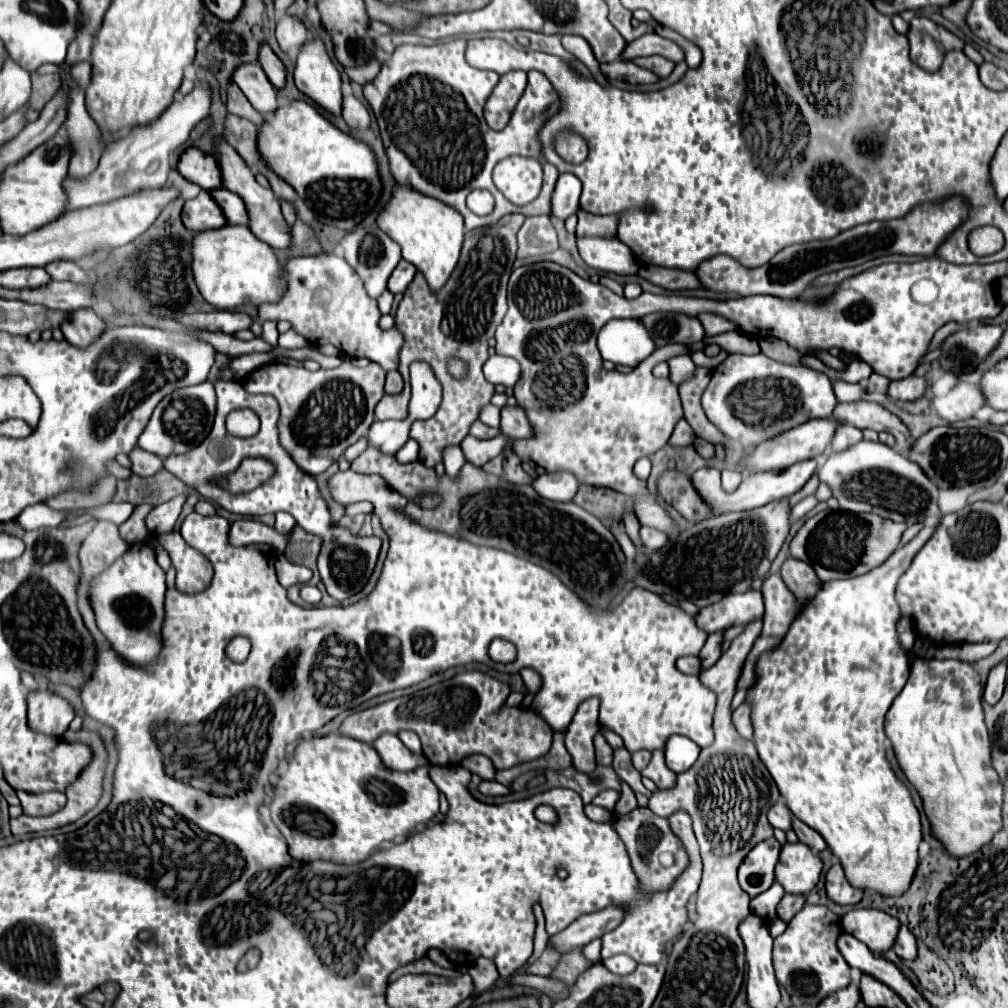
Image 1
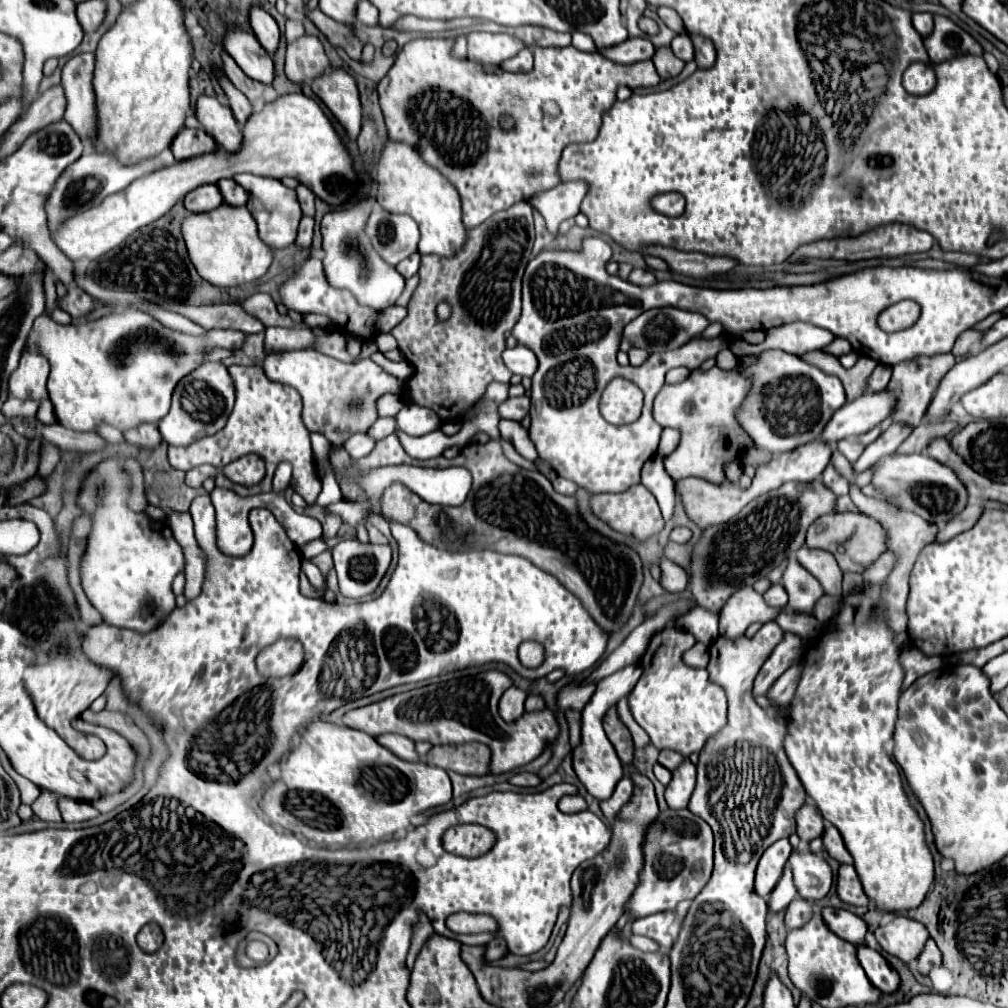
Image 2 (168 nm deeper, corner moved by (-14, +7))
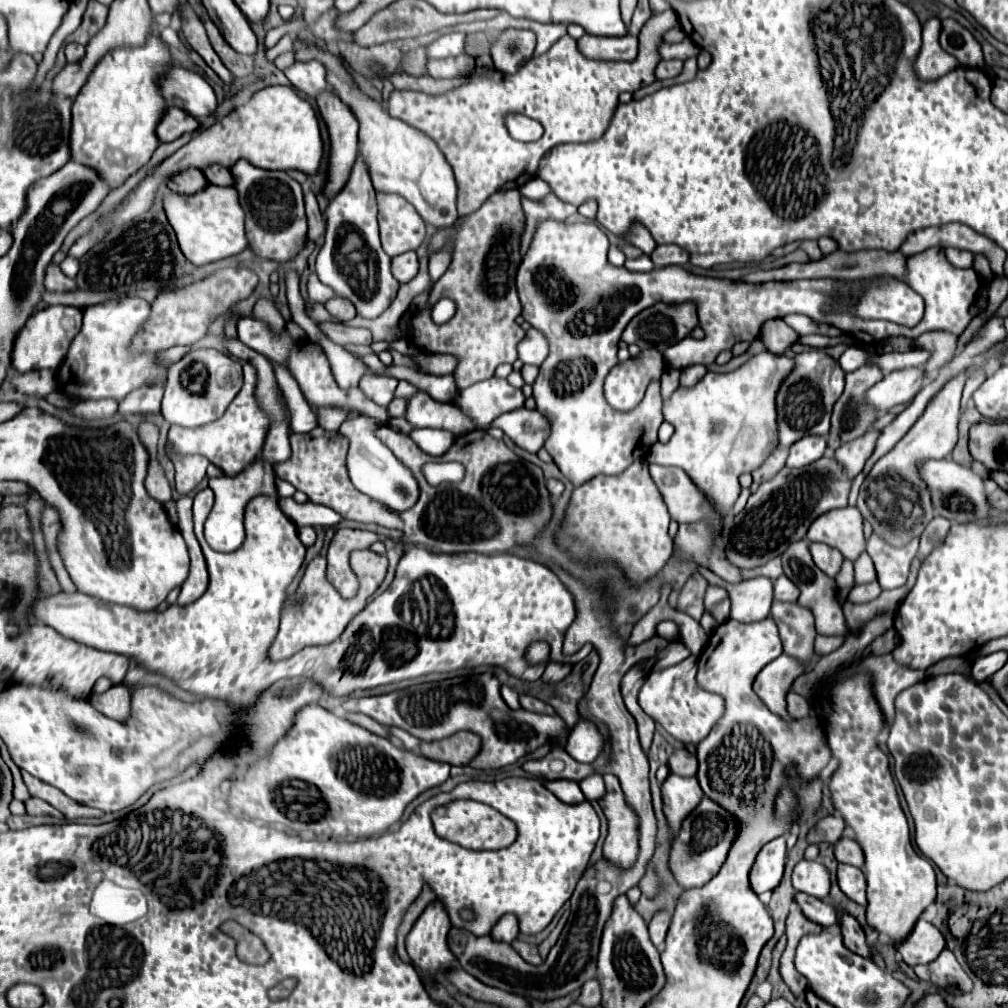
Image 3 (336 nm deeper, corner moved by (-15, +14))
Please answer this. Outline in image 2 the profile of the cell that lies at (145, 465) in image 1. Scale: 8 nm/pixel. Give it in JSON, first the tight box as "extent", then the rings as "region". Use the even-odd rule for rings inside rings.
{"extent":[125,425,161,449],"region":[[[141,425],[137,429],[127,431],[125,439],[141,449],[155,449],[155,445],[159,445],[161,441],[161,435],[157,431],[157,425]]]}

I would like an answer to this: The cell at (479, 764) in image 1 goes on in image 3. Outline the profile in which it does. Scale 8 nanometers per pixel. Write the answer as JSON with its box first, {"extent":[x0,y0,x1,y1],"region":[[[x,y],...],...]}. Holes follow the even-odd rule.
{"extent":[420,732,480,766],"region":[[[458,732],[450,738],[438,740],[438,742],[422,742],[420,754],[430,760],[448,762],[454,766],[468,764],[480,750],[480,738],[472,732]]]}

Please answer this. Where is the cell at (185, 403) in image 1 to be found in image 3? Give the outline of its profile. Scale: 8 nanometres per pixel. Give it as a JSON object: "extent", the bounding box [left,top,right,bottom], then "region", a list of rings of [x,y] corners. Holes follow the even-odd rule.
{"extent":[162,348,242,426],"region":[[[198,348],[190,350],[182,360],[172,364],[166,374],[166,392],[162,400],[162,414],[170,424],[180,426],[202,426],[214,422],[226,412],[228,404],[234,400],[236,390],[242,384],[242,366],[230,356],[212,350]]]}

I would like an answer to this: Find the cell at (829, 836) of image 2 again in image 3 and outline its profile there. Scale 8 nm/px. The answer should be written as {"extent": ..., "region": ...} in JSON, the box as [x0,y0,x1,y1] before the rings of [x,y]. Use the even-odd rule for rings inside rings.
{"extent":[834,838,864,868],"region":[[[842,838],[842,840],[834,846],[834,856],[836,856],[836,860],[842,862],[842,864],[852,864],[852,866],[858,866],[858,868],[864,866],[864,852],[862,852],[860,844],[854,842],[854,840]]]}

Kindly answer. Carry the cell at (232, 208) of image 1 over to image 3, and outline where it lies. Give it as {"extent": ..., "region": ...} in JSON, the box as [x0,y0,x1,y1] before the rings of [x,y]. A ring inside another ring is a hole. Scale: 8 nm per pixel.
{"extent":[202,166,234,186],"region":[[[206,166],[202,172],[210,184],[216,184],[216,186],[232,186],[234,184],[230,170],[224,166]]]}

